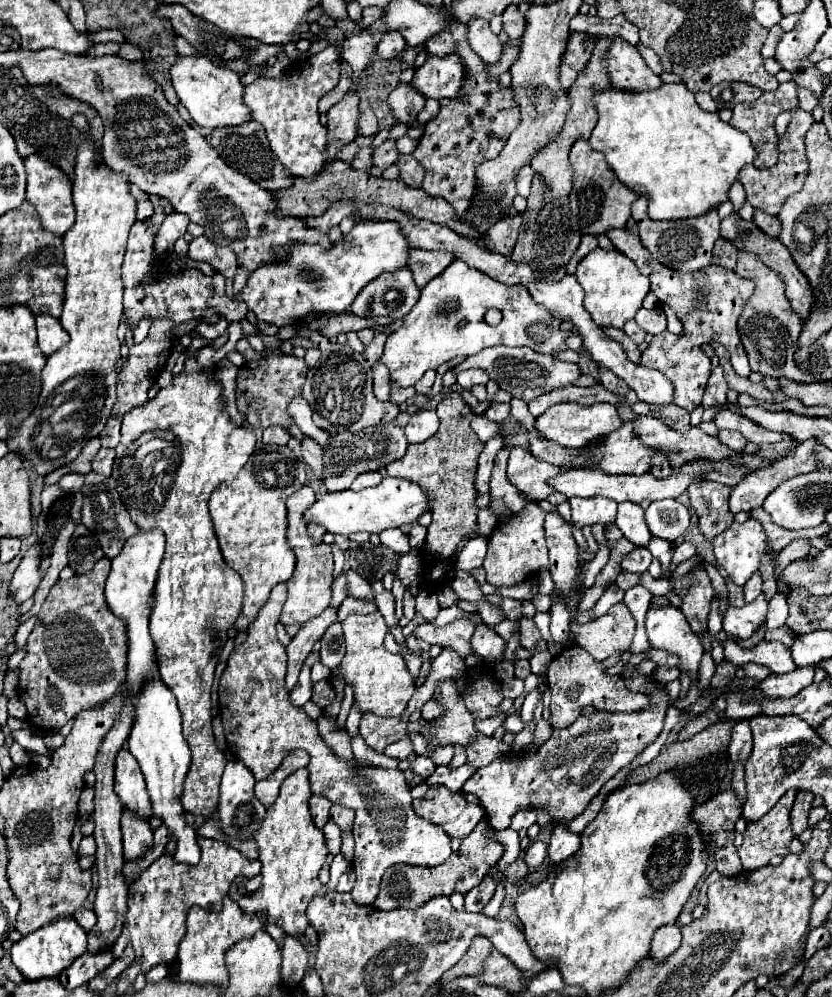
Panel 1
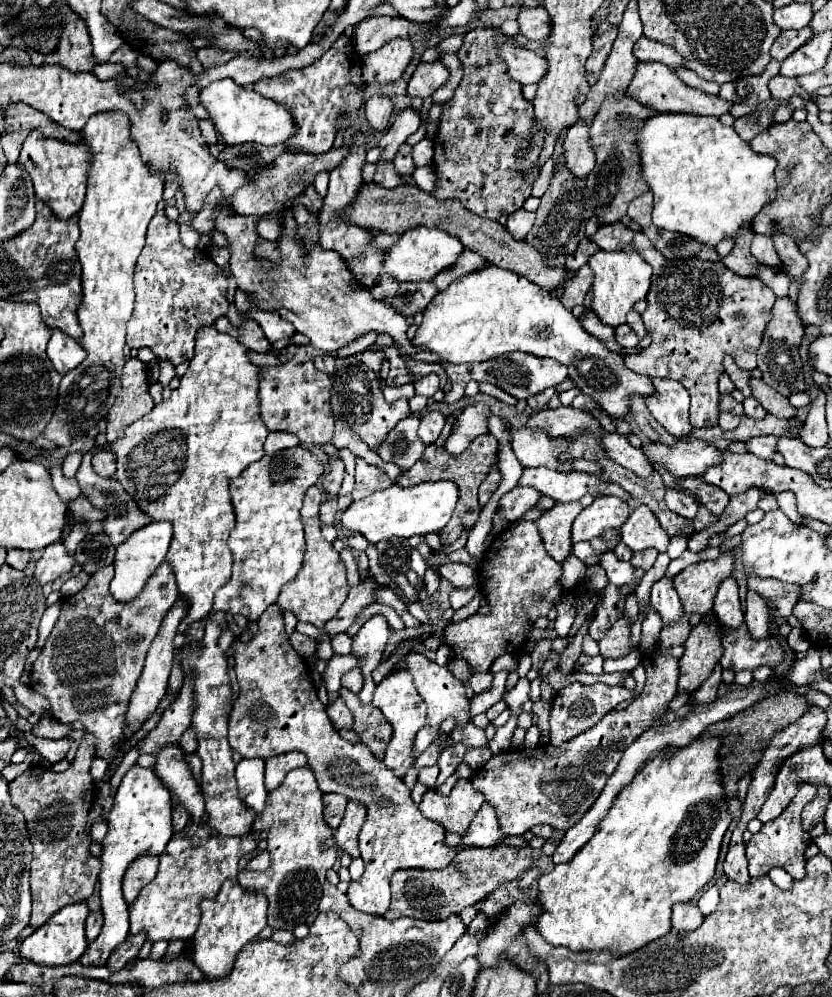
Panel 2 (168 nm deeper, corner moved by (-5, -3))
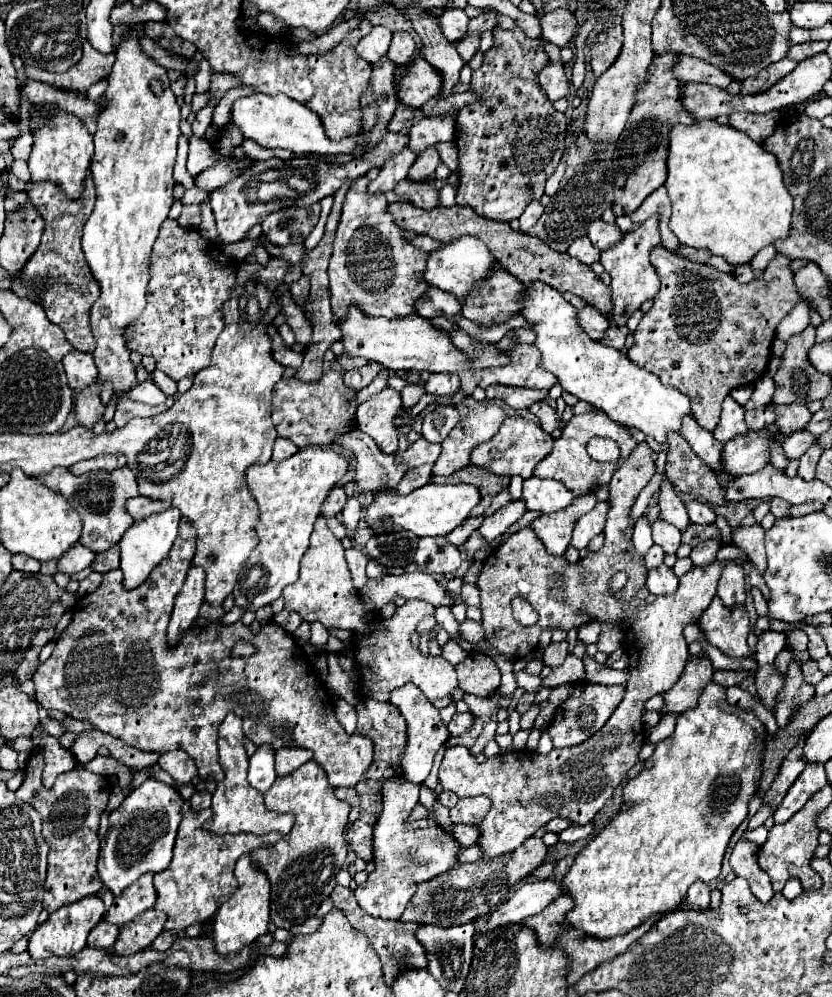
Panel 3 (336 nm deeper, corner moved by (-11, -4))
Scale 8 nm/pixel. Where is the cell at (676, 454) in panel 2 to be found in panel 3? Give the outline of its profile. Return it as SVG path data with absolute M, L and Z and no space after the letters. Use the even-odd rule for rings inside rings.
M749 430L725 444L723 468L733 476L753 474L769 464L769 450L775 442L765 430Z

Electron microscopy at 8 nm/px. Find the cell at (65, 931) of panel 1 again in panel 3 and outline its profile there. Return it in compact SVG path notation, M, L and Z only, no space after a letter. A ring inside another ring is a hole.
M87 896L73 904L67 904L55 910L47 922L39 924L37 930L29 938L29 954L31 958L49 958L49 956L73 956L87 946L87 936L105 916L105 906L99 896Z

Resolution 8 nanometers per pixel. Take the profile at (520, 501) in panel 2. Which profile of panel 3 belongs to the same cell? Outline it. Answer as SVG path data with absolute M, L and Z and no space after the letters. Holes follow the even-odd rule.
M513 500L509 506L501 508L493 516L487 516L485 522L479 528L479 534L485 538L485 542L491 542L491 540L499 538L523 514L525 514L525 502L523 500Z

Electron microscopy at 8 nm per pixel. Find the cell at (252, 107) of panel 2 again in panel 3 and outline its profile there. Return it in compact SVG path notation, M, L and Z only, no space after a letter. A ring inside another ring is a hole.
M253 94L253 96L235 100L233 112L231 112L231 122L241 128L245 138L249 138L265 148L293 150L297 156L303 156L303 154L339 156L339 154L351 154L357 148L355 136L349 136L341 142L329 140L325 134L325 128L321 124L321 118L307 106L303 106L297 100L291 100L289 96L283 96L283 94L277 94L277 96Z

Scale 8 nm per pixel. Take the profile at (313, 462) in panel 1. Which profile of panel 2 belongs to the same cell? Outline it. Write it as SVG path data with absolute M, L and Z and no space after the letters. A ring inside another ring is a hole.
M329 457L329 467L331 467L329 473L325 473L323 477L323 489L327 493L337 495L341 489L341 481L343 481L343 463L337 457Z

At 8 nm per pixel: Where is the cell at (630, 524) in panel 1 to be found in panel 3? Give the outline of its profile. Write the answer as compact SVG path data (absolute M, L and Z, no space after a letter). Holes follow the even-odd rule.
M657 518L651 528L653 528L653 542L657 546L661 546L665 550L665 554L675 554L677 548L681 546L681 532L673 524L669 524L661 518Z

